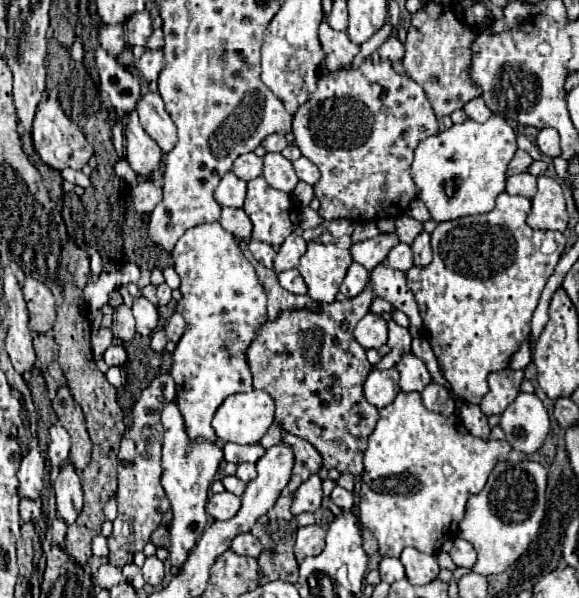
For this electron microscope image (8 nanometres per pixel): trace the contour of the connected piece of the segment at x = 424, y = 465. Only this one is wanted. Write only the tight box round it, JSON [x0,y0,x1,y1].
[358,391,510,557]

